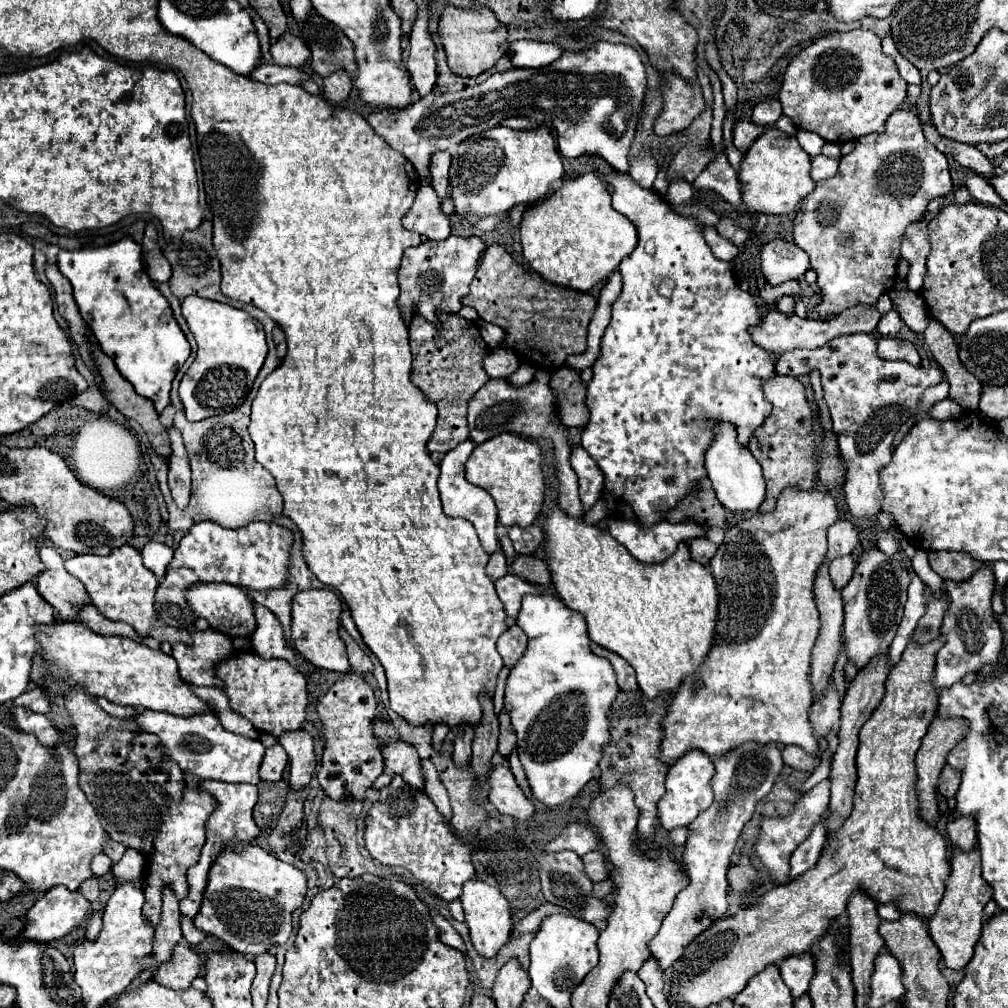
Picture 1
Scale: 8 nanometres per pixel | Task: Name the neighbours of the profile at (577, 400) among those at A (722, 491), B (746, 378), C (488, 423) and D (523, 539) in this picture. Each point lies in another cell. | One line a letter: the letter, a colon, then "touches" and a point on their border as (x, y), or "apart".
A: apart
B: touches (586, 406)
C: touches (555, 402)
D: apart

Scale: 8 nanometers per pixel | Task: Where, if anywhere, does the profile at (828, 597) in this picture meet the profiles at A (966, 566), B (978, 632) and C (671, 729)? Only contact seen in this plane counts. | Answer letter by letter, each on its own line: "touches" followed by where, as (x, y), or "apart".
A: apart
B: apart
C: touches (818, 629)

